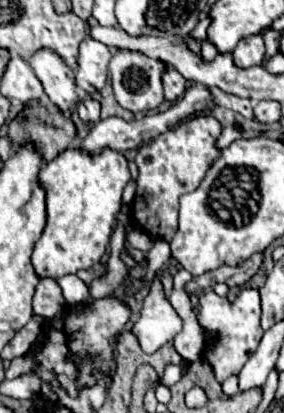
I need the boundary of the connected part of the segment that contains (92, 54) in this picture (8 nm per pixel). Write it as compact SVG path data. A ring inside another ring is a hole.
M85 38L79 44L75 84L87 94L95 94L105 86L107 66L111 60L111 50L93 38Z

